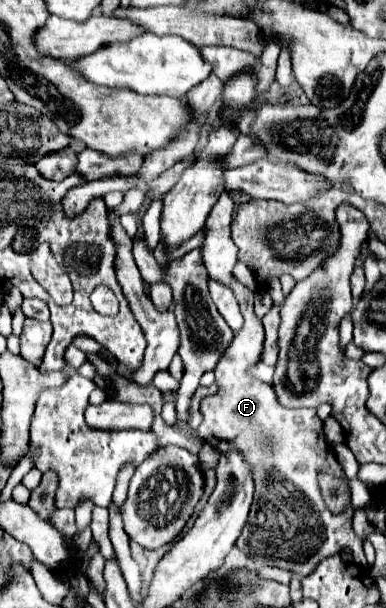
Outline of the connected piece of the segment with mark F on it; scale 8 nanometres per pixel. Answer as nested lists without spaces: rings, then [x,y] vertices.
[[[222,193],[206,219],[202,257],[210,277],[232,287],[244,315],[244,327],[236,333],[232,347],[224,351],[224,359],[216,365],[214,373],[220,391],[202,399],[200,411],[204,421],[196,433],[222,453],[240,451],[252,467],[254,501],[236,547],[260,565],[288,565],[286,569],[300,577],[310,575],[322,559],[340,553],[342,547],[353,551],[356,565],[368,569],[363,544],[352,531],[352,509],[348,507],[344,513],[332,515],[320,497],[318,471],[334,475],[344,475],[344,471],[324,439],[316,409],[286,409],[276,401],[272,385],[248,377],[248,369],[260,361],[264,329],[254,315],[254,293],[232,277],[236,265],[236,247],[230,237],[232,215],[234,203],[228,193]]]

